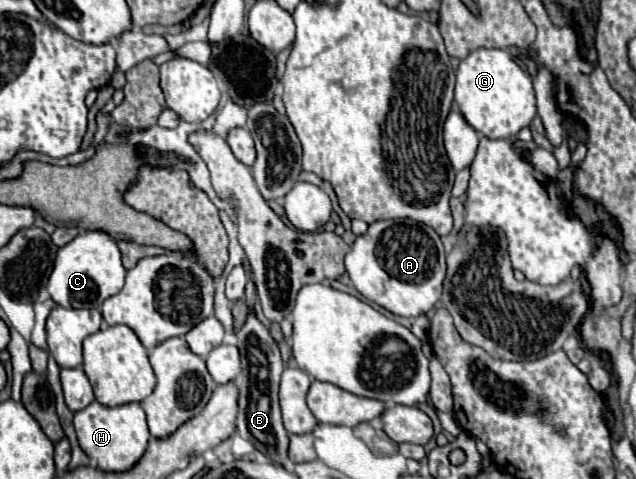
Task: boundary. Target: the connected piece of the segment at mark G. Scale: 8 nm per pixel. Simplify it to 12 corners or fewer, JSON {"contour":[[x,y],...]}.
{"contour":[[478,48],[454,100],[486,138],[536,116],[532,76],[506,50]]}

